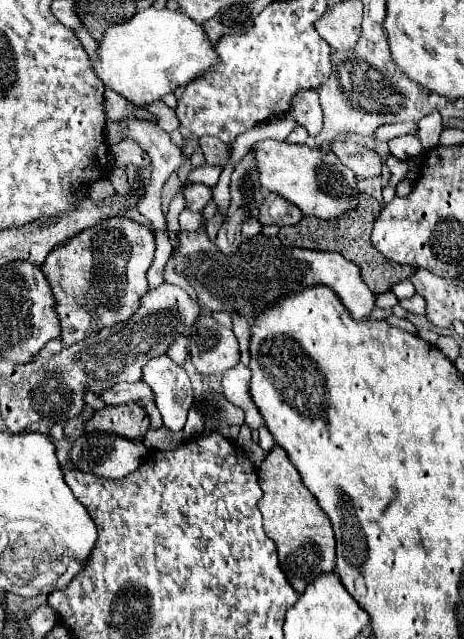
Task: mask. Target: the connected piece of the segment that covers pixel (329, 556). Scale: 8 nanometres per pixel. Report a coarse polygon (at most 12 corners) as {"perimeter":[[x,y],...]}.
{"perimeter":[[279,445],[257,473],[265,535],[301,595],[335,569],[331,521]]}

